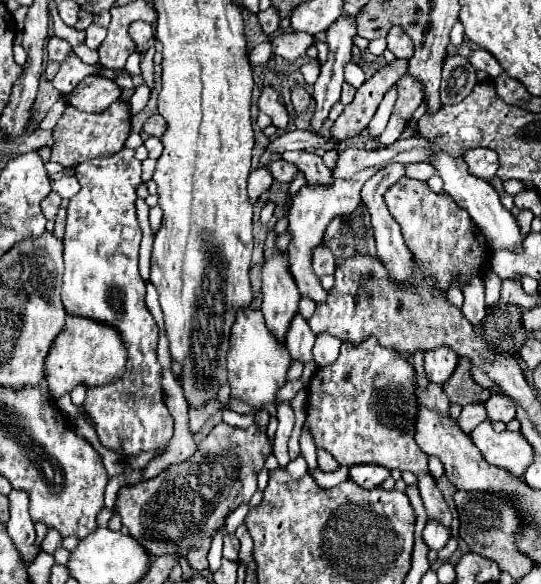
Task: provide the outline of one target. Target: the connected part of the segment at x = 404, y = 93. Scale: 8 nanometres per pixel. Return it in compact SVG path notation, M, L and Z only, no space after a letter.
M403 74L401 80L397 80L397 102L393 106L389 124L385 132L379 136L379 140L389 146L395 140L399 140L401 132L405 130L405 120L415 112L415 108L423 102L423 88L419 88L419 80L415 80L411 74Z

